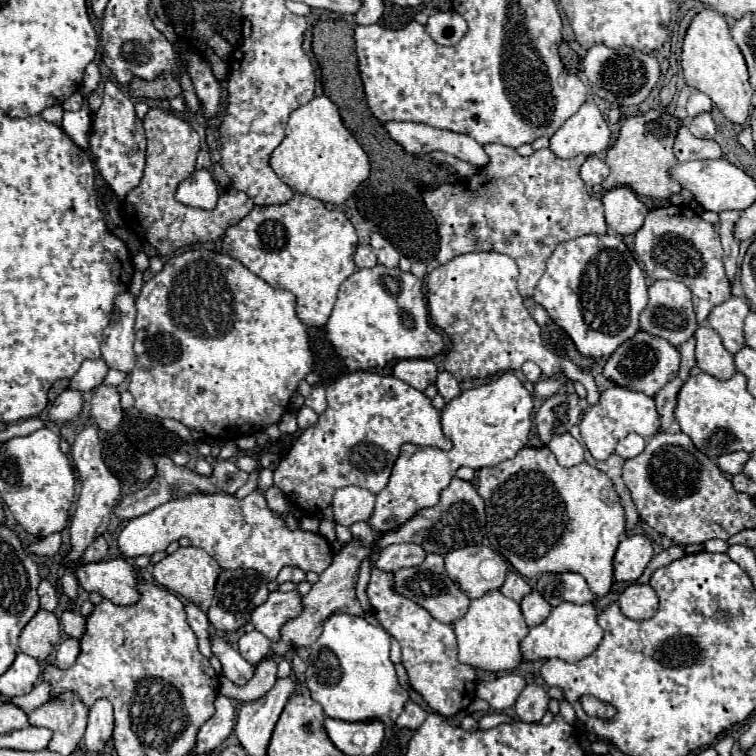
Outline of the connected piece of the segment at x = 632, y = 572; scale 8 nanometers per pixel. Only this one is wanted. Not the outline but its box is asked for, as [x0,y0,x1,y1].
[614,534,652,582]

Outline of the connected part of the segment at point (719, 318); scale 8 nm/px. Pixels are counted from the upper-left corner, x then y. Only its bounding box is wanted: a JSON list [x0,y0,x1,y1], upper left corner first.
[708,296,750,354]

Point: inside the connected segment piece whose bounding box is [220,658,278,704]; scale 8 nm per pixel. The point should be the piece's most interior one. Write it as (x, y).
(264, 678)

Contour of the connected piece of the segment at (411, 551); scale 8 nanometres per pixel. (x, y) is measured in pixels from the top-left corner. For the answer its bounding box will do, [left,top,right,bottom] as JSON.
[374,544,426,572]

